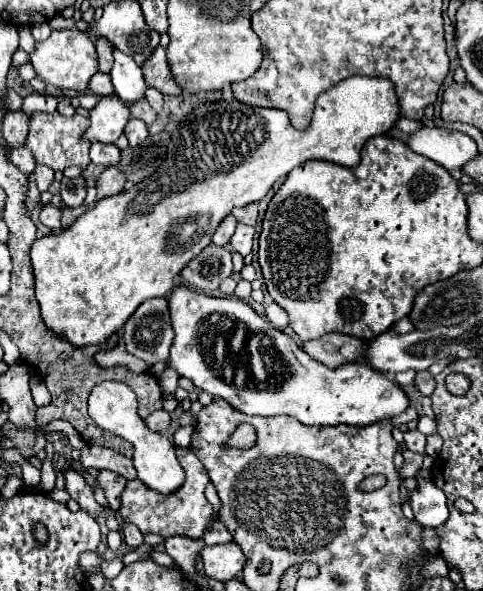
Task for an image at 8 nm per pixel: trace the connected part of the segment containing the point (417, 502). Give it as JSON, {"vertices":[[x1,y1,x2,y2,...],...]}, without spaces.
{"vertices":[[418,479,418,489,410,493,412,511,418,523,424,527,442,527,448,519,448,505,446,495,428,479]]}

